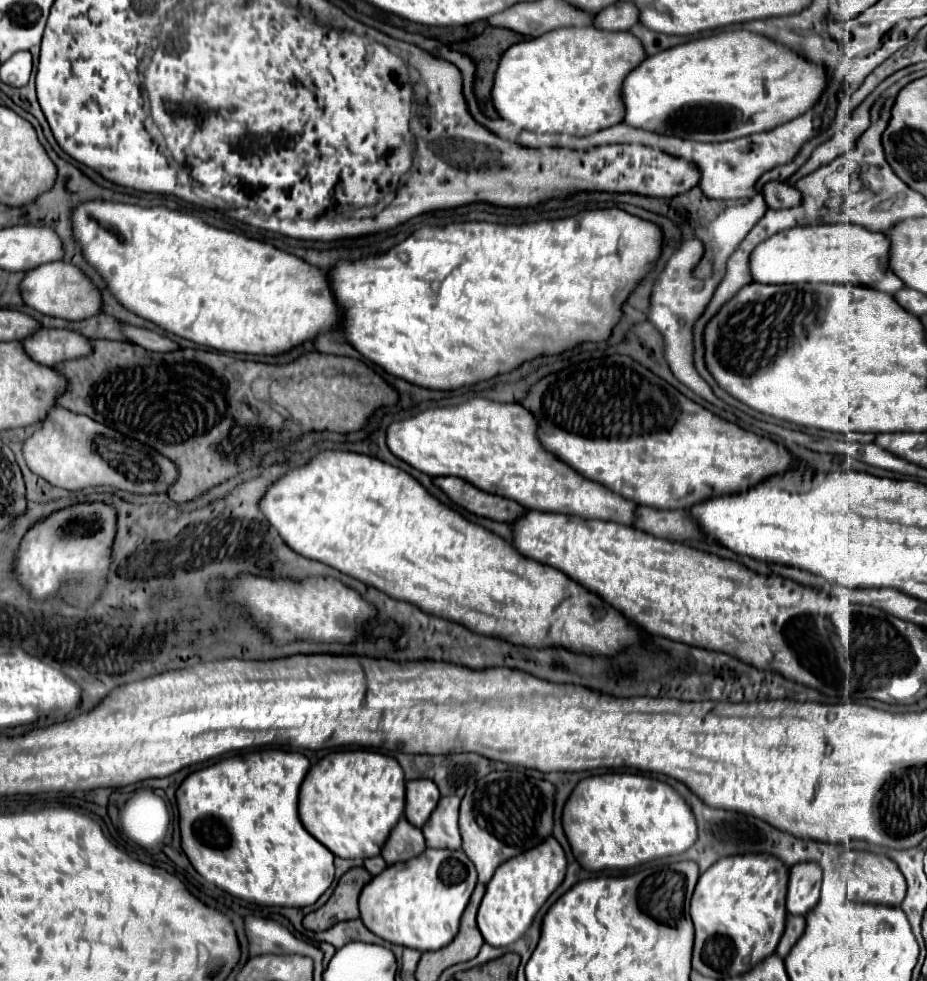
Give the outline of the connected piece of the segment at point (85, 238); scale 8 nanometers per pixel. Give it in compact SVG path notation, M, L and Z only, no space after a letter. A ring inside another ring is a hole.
M94 199L80 203L72 209L70 213L72 221L72 239L80 245L82 257L86 263L90 263L98 275L104 279L108 291L116 297L116 301L126 307L128 311L136 313L138 317L152 321L154 325L162 327L168 333L174 333L182 339L194 341L204 347L212 347L218 351L228 351L228 353L252 353L252 355L278 355L288 351L294 345L300 345L302 341L310 341L316 333L326 333L328 325L332 325L332 317L336 317L336 303L332 301L332 293L328 293L328 285L324 285L324 273L320 269L304 263L296 255L290 255L286 251L276 249L270 243L262 243L256 239L248 239L244 235L238 235L234 231L218 229L208 223L204 223L200 217L190 215L190 213L180 213L172 211L168 207L140 207L140 205L126 205L126 203L112 203L104 199Z

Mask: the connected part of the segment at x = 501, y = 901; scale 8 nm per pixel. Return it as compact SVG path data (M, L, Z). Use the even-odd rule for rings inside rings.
M548 837L544 845L538 845L536 849L530 849L520 857L512 857L512 861L500 865L500 869L496 869L494 877L486 885L486 895L478 909L478 929L482 931L484 941L492 947L508 947L518 941L528 931L532 919L546 903L546 899L564 881L564 875L566 855L554 837Z

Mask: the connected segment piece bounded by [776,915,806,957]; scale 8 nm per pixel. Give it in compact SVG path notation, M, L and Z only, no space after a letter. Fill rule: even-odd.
M788 915L788 919L786 919L786 931L784 931L784 935L782 935L782 939L780 939L778 947L776 947L776 955L778 957L786 957L790 953L790 949L794 947L794 943L802 937L804 927L806 927L804 917L792 917L792 915Z

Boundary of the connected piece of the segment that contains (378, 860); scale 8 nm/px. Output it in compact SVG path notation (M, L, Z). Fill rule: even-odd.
M372 857L364 861L364 867L372 873L372 875L380 875L386 869L386 861L382 857Z

